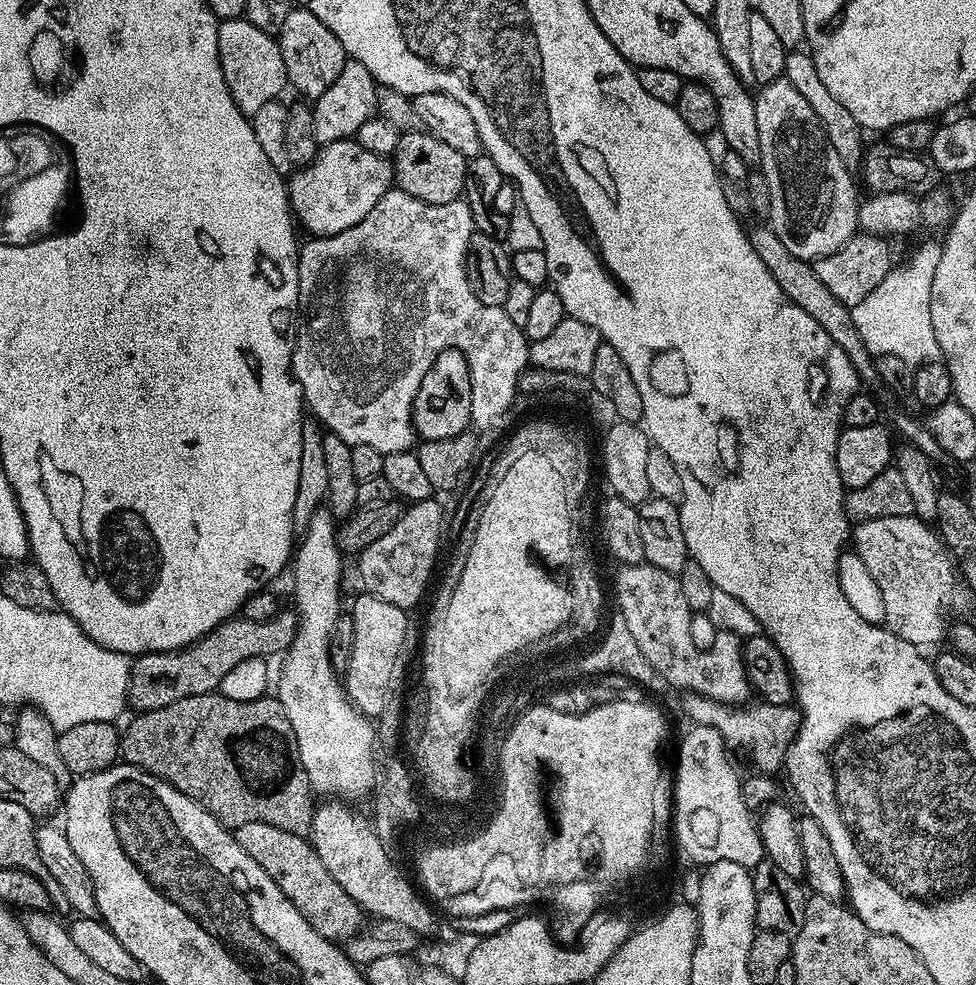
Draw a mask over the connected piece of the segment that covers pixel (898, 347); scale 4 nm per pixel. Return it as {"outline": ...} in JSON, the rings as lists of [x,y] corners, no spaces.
{"outline":[[[939,241],[924,243],[908,262],[893,267],[886,278],[852,308],[858,334],[873,356],[893,354],[913,366],[933,363],[941,357],[930,317],[930,293],[942,248]]]}

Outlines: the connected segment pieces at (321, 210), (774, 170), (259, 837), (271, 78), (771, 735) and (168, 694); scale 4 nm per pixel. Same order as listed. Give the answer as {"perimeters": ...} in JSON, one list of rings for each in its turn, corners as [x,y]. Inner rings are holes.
{"perimeters":[[[[353,138],[323,145],[311,162],[292,172],[287,186],[295,223],[303,231],[305,228],[309,237],[333,236],[358,226],[378,206],[378,198],[394,186],[394,173],[389,157],[362,150]]],[[[786,79],[772,80],[763,85],[755,93],[756,101],[756,143],[758,145],[758,165],[769,183],[770,214],[768,220],[774,234],[782,238],[786,250],[794,254],[794,258],[802,258],[809,262],[821,260],[826,254],[834,254],[858,231],[860,210],[856,200],[856,184],[852,181],[853,173],[838,158],[834,146],[830,146],[830,138],[826,138],[826,130],[822,130],[822,122],[810,102],[790,86]]],[[[246,822],[234,830],[238,846],[274,878],[274,882],[298,906],[298,914],[310,922],[318,934],[322,934],[333,942],[349,940],[362,927],[362,909],[356,905],[354,898],[334,882],[334,874],[322,866],[322,858],[313,850],[311,843],[304,836],[286,830],[278,830],[278,826],[270,826],[270,822]]],[[[243,18],[220,20],[218,58],[222,62],[226,86],[244,116],[254,117],[266,102],[284,96],[288,84],[286,62],[282,62],[280,41],[273,33],[258,30],[258,26]]],[[[687,693],[682,708],[685,714],[691,719],[690,722],[695,725],[706,725],[713,727],[720,732],[724,743],[729,749],[736,750],[749,750],[753,762],[756,764],[755,768],[763,775],[775,775],[776,771],[780,771],[785,767],[786,760],[783,754],[787,751],[788,745],[792,744],[793,738],[800,732],[801,726],[801,712],[797,705],[789,704],[784,705],[771,705],[766,701],[757,701],[758,704],[750,702],[744,705],[730,705],[721,703],[714,699],[709,699],[703,695],[696,693]]],[[[282,610],[273,620],[266,622],[254,622],[243,618],[233,618],[224,620],[216,629],[208,635],[189,644],[186,648],[177,648],[175,652],[146,652],[142,656],[135,657],[131,663],[129,674],[129,686],[127,703],[137,713],[149,712],[150,710],[162,710],[162,706],[170,706],[170,702],[178,702],[178,698],[194,698],[198,694],[217,691],[221,687],[223,678],[238,666],[240,662],[251,660],[253,662],[264,662],[267,656],[283,657],[288,647],[294,642],[296,637],[296,626],[298,616],[295,611]]]]}

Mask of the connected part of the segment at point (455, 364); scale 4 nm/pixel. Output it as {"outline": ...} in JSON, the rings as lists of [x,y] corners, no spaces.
{"outline":[[[447,348],[434,358],[434,366],[426,370],[422,386],[412,407],[412,426],[421,441],[454,438],[469,431],[474,420],[474,381],[468,369],[468,360],[456,348]]]}

